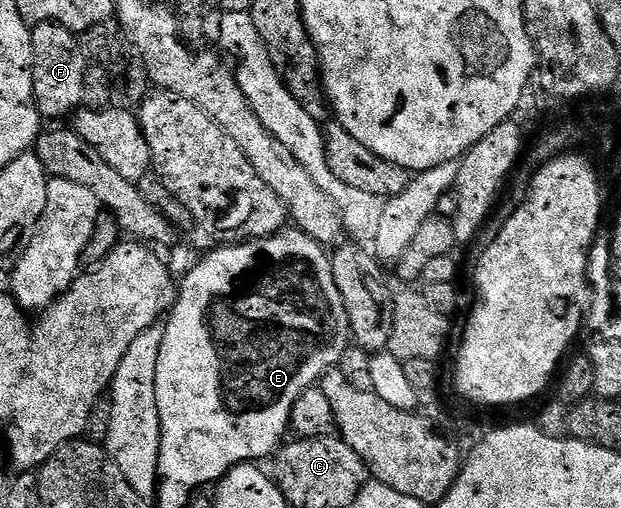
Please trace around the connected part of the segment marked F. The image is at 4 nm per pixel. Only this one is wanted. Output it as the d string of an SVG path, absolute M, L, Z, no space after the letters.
M36 24L31 28L31 41L35 43L35 65L33 66L33 94L35 95L35 105L37 106L37 110L39 111L40 117L44 121L47 120L59 120L62 116L70 117L72 113L76 111L83 104L83 87L86 85L87 80L87 72L89 65L89 58L87 58L86 54L83 53L85 51L84 45L79 45L80 37L76 35L76 33L71 32L64 24Z

